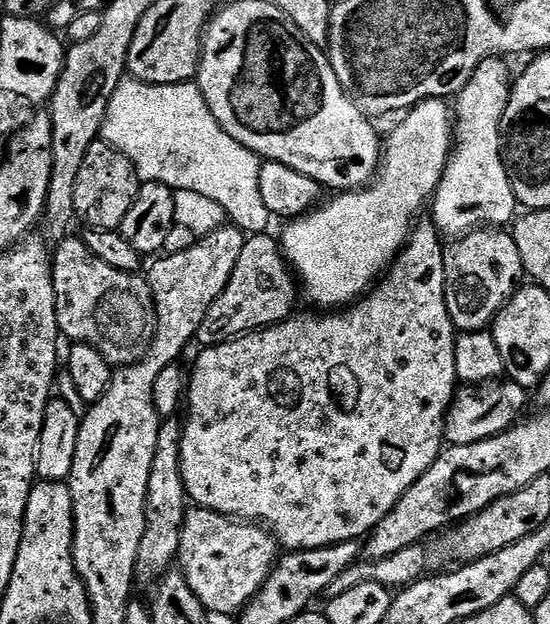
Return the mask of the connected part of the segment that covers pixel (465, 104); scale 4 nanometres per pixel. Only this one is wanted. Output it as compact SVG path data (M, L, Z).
M500 56L484 59L454 98L454 145L448 155L442 180L430 199L430 221L448 240L463 238L472 230L481 228L507 227L518 214L518 203L512 191L510 176L506 172L504 158L500 155L500 121L510 93L510 74L508 78L508 66L504 62L507 61Z

